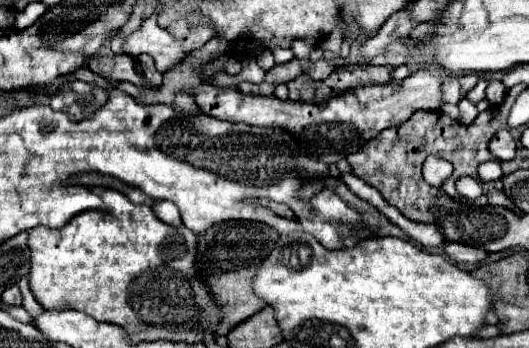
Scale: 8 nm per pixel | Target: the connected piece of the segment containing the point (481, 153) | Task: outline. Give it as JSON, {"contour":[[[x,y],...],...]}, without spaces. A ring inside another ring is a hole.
{"contour":[[[418,111],[404,125],[390,127],[390,129],[382,131],[376,139],[372,139],[372,143],[366,143],[358,153],[352,153],[346,157],[348,163],[352,165],[356,177],[360,177],[368,185],[376,187],[390,205],[398,207],[412,221],[432,223],[432,213],[428,211],[428,207],[430,207],[436,191],[422,177],[422,165],[428,155],[438,155],[440,159],[446,159],[454,165],[454,173],[444,181],[442,191],[458,201],[466,201],[456,191],[458,177],[468,175],[468,177],[476,179],[478,165],[484,163],[486,159],[494,159],[494,155],[488,155],[488,143],[496,133],[494,127],[438,125],[438,121],[440,121],[440,113],[426,117],[424,111]],[[425,187],[428,187],[430,191],[424,193]],[[452,193],[458,193],[458,195],[452,195]]]}

